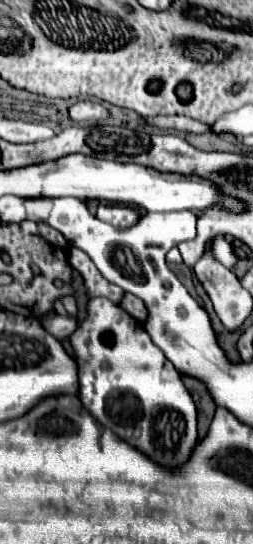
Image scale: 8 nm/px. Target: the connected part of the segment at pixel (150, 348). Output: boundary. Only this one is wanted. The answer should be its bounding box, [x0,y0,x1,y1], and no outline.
[71,297,199,471]

